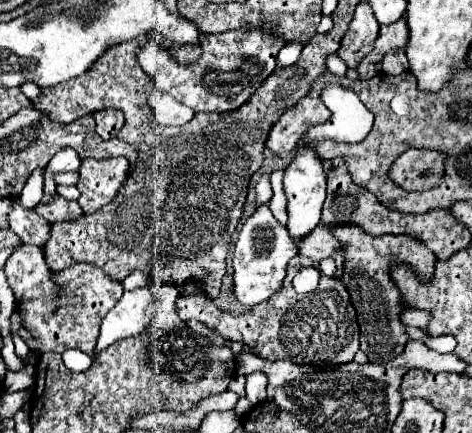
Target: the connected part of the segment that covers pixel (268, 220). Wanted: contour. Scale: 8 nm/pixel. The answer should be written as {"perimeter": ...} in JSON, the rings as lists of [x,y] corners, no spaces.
{"perimeter":[[[268,204],[258,206],[258,210],[246,220],[244,228],[238,234],[232,266],[232,290],[238,302],[244,306],[256,306],[264,300],[268,300],[274,292],[282,288],[282,280],[286,276],[286,264],[290,258],[298,254],[296,244],[290,242],[286,226],[282,226],[270,212]]]}

